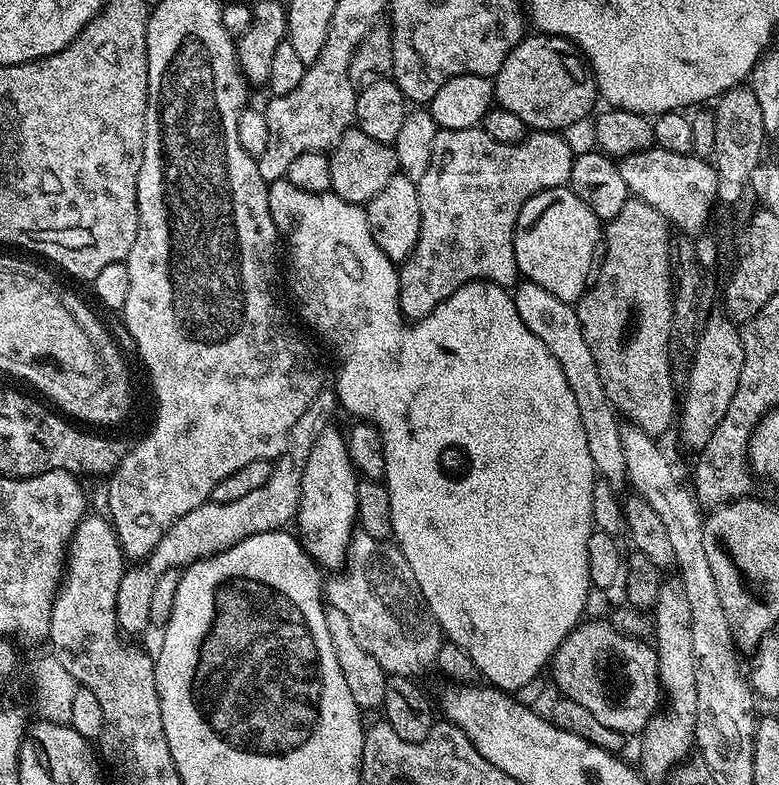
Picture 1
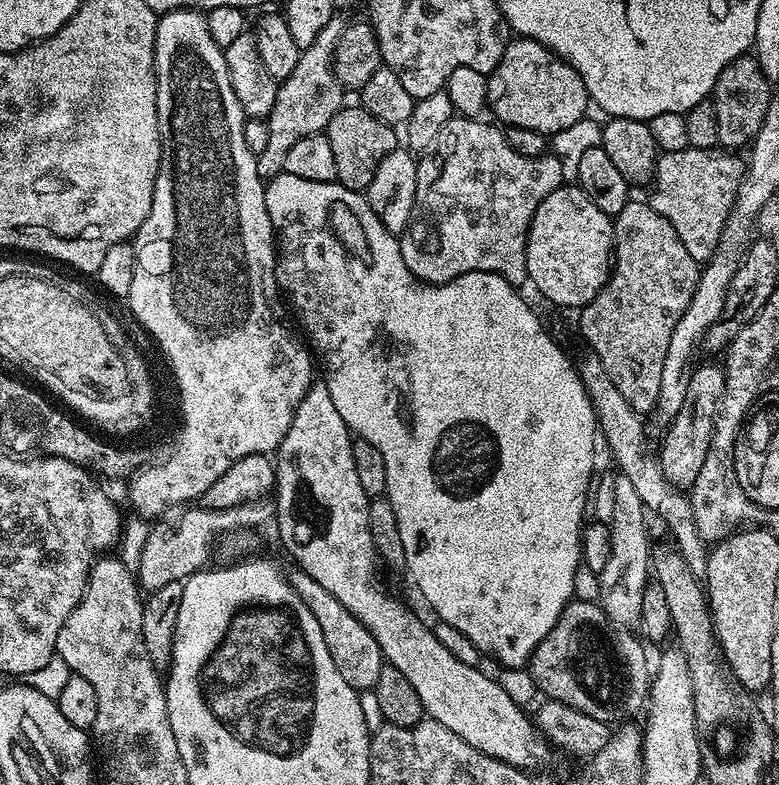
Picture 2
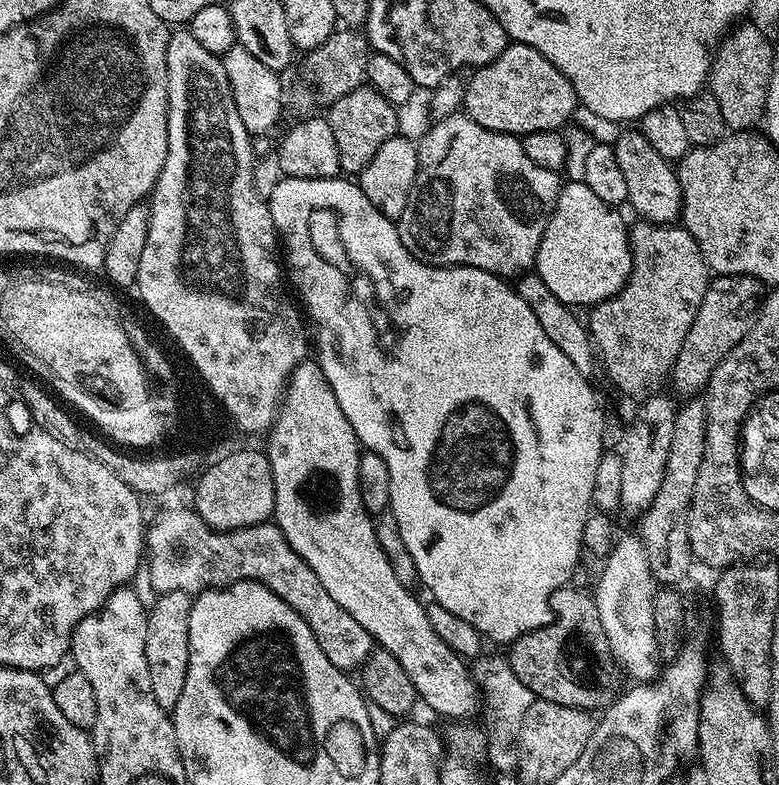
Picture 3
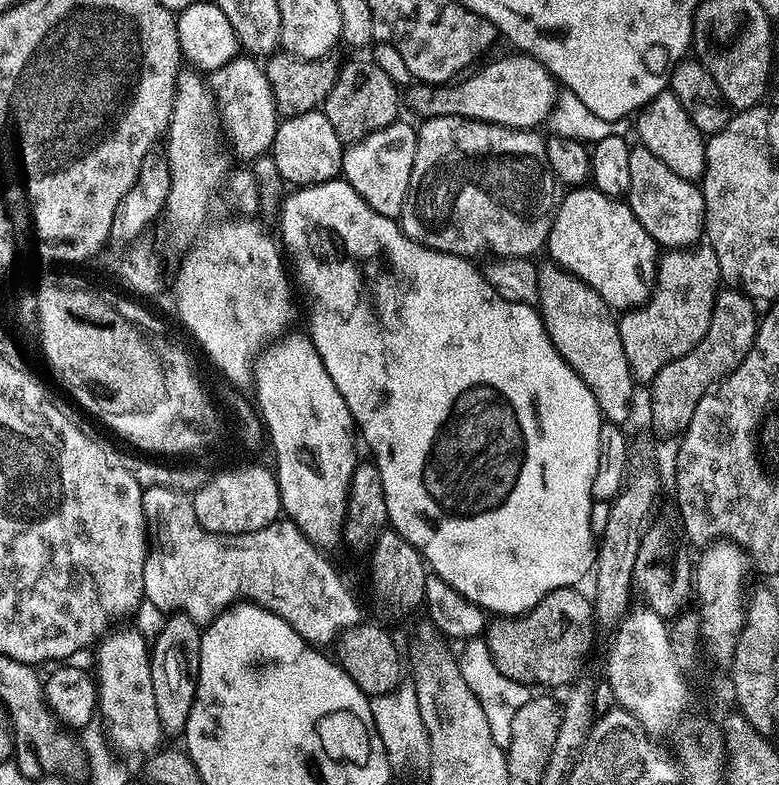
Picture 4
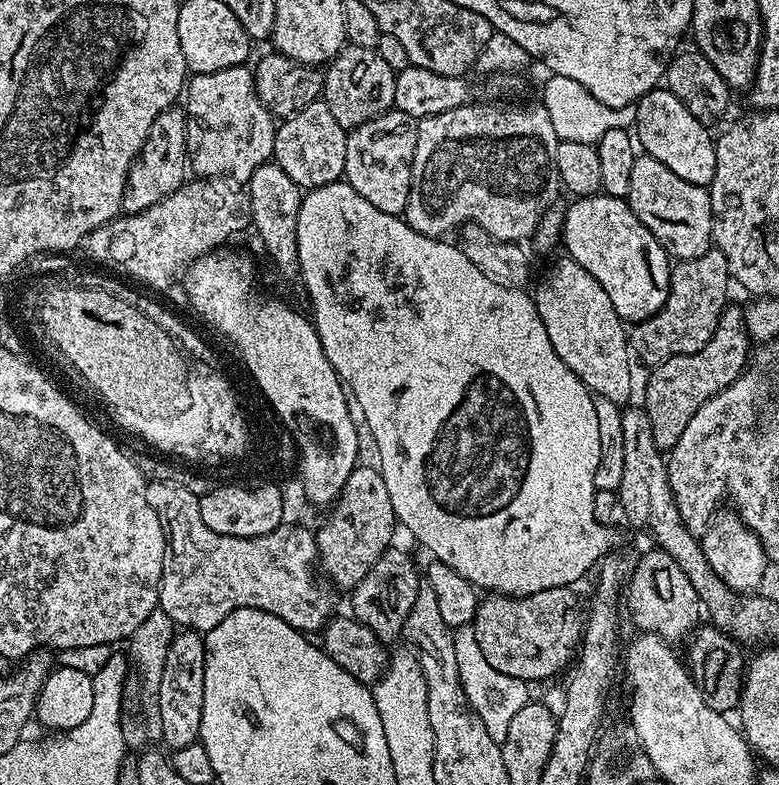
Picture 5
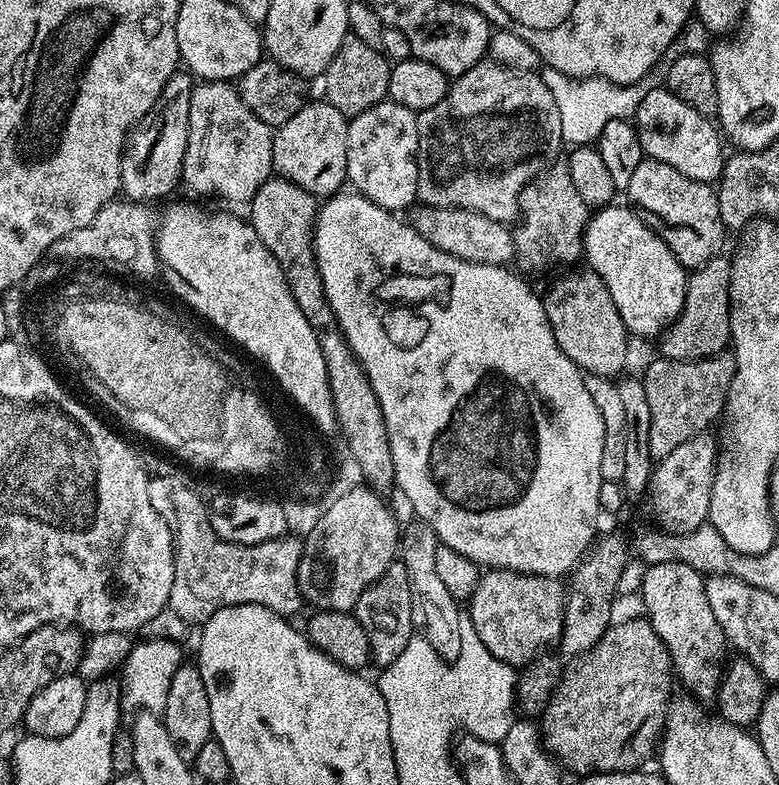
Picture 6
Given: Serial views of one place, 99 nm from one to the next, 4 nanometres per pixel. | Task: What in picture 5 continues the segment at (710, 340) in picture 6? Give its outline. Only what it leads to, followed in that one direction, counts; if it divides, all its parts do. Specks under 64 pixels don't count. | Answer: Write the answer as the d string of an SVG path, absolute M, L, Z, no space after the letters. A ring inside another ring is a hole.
M717 247L711 248L702 258L681 260L673 267L670 290L662 310L650 318L639 321L630 332L630 348L635 359L647 366L661 364L682 354L694 354L710 342L722 318L728 300L728 263L726 254Z

